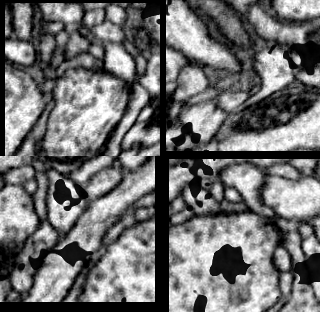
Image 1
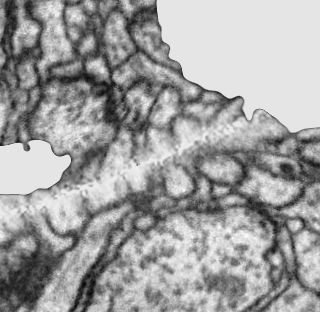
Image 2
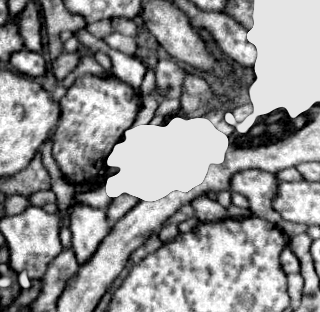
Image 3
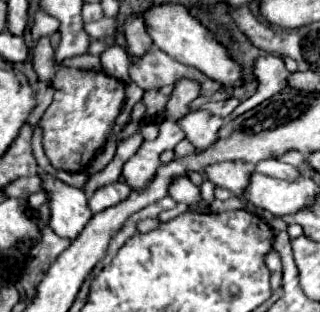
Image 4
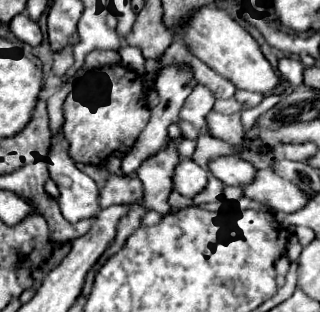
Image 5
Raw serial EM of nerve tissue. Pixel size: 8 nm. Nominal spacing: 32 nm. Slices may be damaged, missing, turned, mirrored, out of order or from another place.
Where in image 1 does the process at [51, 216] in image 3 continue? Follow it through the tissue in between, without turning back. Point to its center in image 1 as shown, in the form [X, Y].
[9, 215]

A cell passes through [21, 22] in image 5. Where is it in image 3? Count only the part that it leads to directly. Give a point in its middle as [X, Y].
[33, 65]

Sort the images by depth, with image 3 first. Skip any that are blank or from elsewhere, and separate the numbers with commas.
3, 1, 4, 2, 5

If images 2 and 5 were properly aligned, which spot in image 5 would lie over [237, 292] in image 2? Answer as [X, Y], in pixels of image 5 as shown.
[243, 294]

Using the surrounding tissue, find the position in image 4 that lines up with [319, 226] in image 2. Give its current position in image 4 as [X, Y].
[318, 235]

